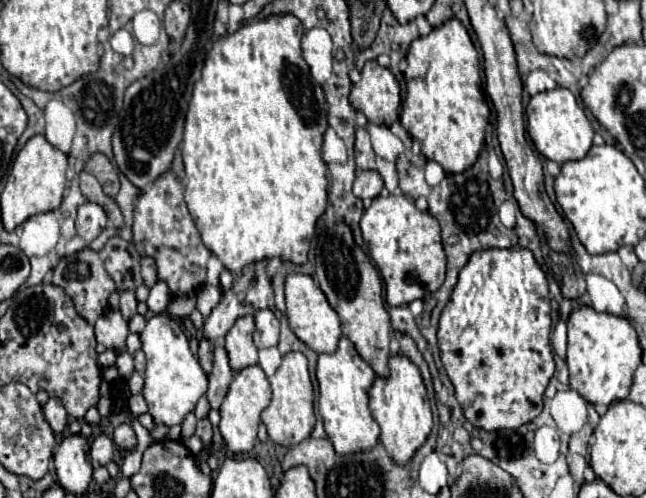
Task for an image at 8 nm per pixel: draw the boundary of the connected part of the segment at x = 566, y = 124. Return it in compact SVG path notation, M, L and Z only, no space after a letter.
M555 88L531 96L527 104L527 132L535 148L547 158L559 164L569 160L581 160L593 144L593 128L583 108L579 108L575 96L567 88Z

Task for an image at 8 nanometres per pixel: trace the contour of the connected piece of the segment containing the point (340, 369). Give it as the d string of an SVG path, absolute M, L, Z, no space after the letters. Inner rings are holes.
M349 338L339 340L339 348L333 354L321 354L317 364L319 380L319 414L327 438L331 440L339 456L349 456L357 452L367 452L373 444L379 442L379 426L369 410L369 388L373 386L375 372L373 368L357 354Z

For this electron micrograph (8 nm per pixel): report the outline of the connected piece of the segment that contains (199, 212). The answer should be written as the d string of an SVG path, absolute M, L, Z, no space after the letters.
M271 16L267 20L257 20L253 24L241 26L237 32L231 32L219 40L213 42L209 56L205 60L203 76L193 88L193 98L187 110L185 118L185 134L183 134L183 162L185 162L185 172L187 172L187 186L185 186L185 202L189 208L189 214L201 234L203 244L221 260L221 264L231 272L231 274L241 274L241 270L247 264L255 264L261 260L271 260L279 258L283 262L293 262L293 264L305 264L307 262L307 252L309 244L315 236L315 226L317 220L325 214L327 208L327 164L321 158L321 144L323 144L323 134L327 130L327 110L325 110L325 94L321 84L313 80L309 66L305 64L301 56L301 36L303 36L303 26L295 16Z

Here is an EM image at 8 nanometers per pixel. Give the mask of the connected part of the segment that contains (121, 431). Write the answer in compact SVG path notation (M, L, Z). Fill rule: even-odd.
M121 424L121 426L115 428L113 442L117 444L117 448L121 452L131 452L137 446L137 436L135 436L135 432L133 432L133 428L129 424Z

